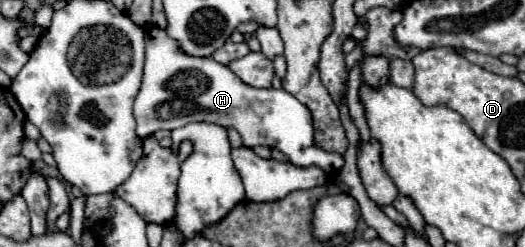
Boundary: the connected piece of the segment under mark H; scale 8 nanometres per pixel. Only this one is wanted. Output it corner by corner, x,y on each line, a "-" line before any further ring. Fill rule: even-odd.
151,25
145,33
147,37
147,57
145,57
145,73
139,95
135,97
133,115
137,121
137,135
147,137
159,129
177,129
193,121
217,123
221,127
235,127
245,147
267,145
283,151
293,165
307,167
317,165
325,173
333,173
343,167
343,157
327,153
323,149
315,149
311,145
313,139
313,117
311,111
297,101
291,93
283,89
255,89
227,69
227,65
217,63
211,57
193,57
181,51
181,45
171,39
165,29
-
179,75
179,89
199,89
197,97
179,95
169,89
173,77

